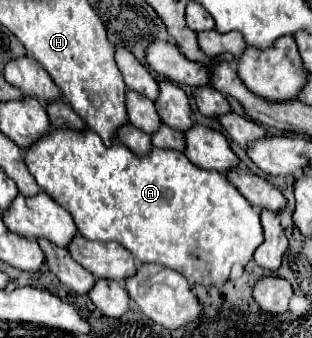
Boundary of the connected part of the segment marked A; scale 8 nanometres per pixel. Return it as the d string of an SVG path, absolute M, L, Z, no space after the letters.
M52 128L46 136L38 138L34 144L30 144L26 150L24 150L24 162L30 170L30 174L36 178L38 186L50 194L60 206L64 206L72 218L74 218L74 224L78 228L78 232L88 238L88 240L102 240L102 242L120 242L136 260L140 262L152 262L152 264L162 264L162 266L168 266L180 274L184 274L186 278L194 280L196 284L220 284L220 282L226 282L228 276L230 276L230 268L234 264L242 264L246 266L250 260L252 260L252 254L254 250L258 248L258 244L264 240L262 238L262 226L260 226L260 212L248 204L248 200L238 192L236 186L232 186L226 178L226 174L222 172L216 172L216 170L202 170L198 166L194 166L186 156L184 152L178 152L178 150L168 150L168 148L150 148L148 154L144 156L134 156L134 152L128 150L128 146L124 146L118 138L112 140L112 146L104 146L104 142L100 140L100 136L92 130L72 130L72 128Z

